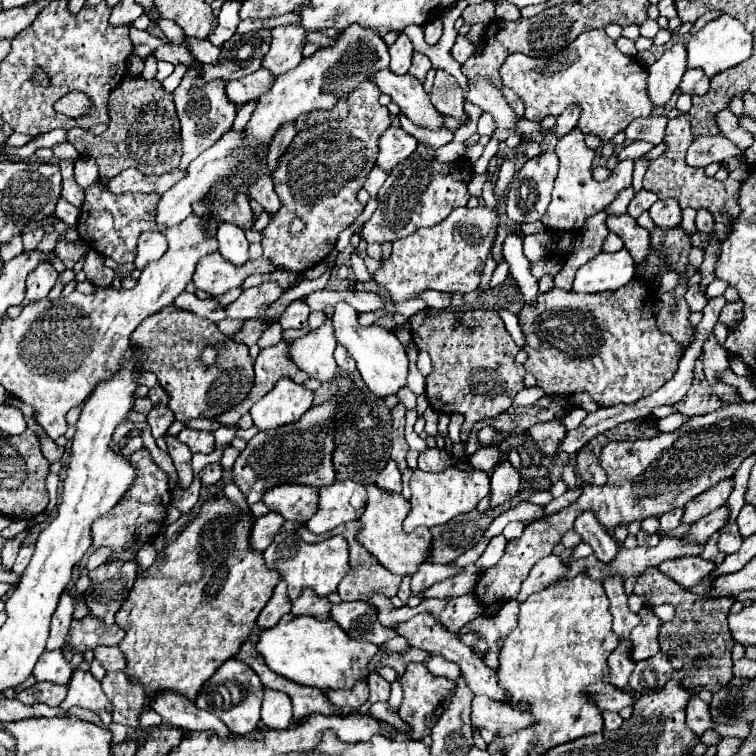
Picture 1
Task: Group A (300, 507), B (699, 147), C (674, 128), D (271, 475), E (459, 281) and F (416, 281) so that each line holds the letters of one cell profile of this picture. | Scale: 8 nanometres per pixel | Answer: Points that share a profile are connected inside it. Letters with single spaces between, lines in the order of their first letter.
A
B
C
D
E F

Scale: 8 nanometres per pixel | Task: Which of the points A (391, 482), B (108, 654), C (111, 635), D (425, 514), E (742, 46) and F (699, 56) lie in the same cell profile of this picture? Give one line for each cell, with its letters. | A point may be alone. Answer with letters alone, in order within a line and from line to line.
A
B
C
D
E F

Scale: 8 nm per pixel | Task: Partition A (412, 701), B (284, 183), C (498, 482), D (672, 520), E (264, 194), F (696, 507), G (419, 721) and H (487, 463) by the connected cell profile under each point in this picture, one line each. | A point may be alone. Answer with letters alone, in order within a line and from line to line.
A G
B
C
D
E
F
H

